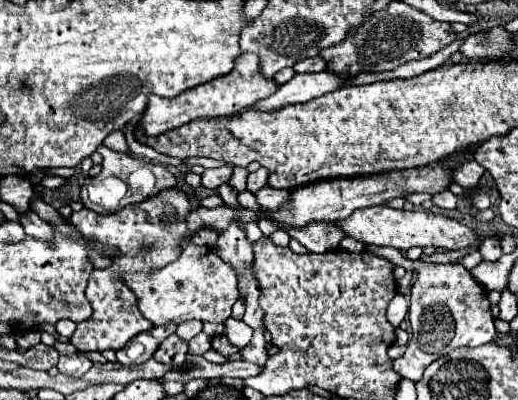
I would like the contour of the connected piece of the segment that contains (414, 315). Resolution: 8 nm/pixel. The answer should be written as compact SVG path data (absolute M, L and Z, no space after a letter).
M416 261L412 263L416 281L410 295L408 319L412 323L412 339L406 353L396 359L394 371L400 377L418 381L424 369L438 357L448 355L458 347L478 347L490 343L496 337L494 317L490 313L490 301L486 289L470 275L462 265L432 265Z

